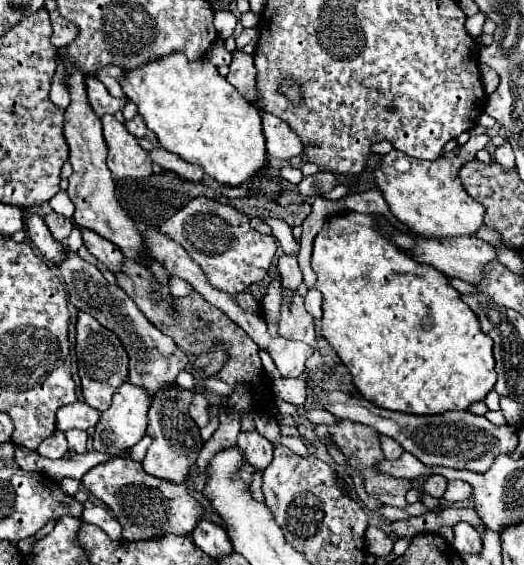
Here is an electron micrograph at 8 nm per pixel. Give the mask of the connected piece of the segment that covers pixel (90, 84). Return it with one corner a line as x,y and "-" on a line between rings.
88,76
86,78
86,92
88,92
88,102
92,106
92,110
99,117
106,113
115,114
124,108
124,100
118,100
114,96
110,96
110,92
106,90
106,86
96,78
96,76

